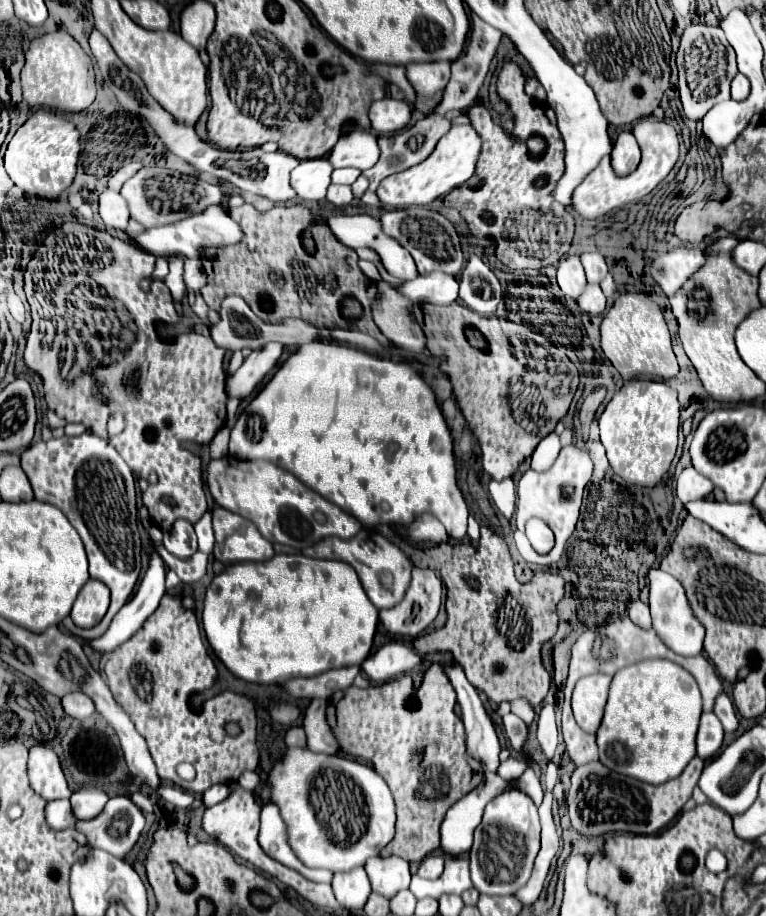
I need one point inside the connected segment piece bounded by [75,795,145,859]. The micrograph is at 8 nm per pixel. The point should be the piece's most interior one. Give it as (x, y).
(116, 830)

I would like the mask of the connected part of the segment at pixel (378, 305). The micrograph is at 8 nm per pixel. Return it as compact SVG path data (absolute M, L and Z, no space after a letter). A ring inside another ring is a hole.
M379 281L377 289L379 293L373 303L373 311L375 323L383 331L383 335L401 349L413 353L425 351L425 333L421 323L417 323L411 315L411 301L385 281ZM379 295L383 297L383 301L379 301Z

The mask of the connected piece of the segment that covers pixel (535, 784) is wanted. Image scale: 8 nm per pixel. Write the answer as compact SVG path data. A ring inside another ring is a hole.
M527 765L523 775L517 781L513 781L513 787L523 791L523 793L527 793L535 801L535 805L541 805L543 787L541 787L541 781L539 781L539 777L537 777L537 773L535 773L535 769L531 765Z

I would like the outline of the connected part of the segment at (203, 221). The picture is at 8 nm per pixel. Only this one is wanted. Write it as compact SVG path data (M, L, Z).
M213 205L213 207L207 207L203 213L199 215L193 215L189 219L183 219L183 221L177 221L177 223L171 223L171 225L163 225L163 227L153 227L153 229L145 229L143 233L131 237L133 243L137 247L141 247L145 253L151 253L155 257L182 257L184 258L184 273L185 273L185 259L199 259L199 255L205 249L205 247L225 247L225 245L231 245L238 243L243 237L243 232L238 223L236 223L227 209L223 205Z

